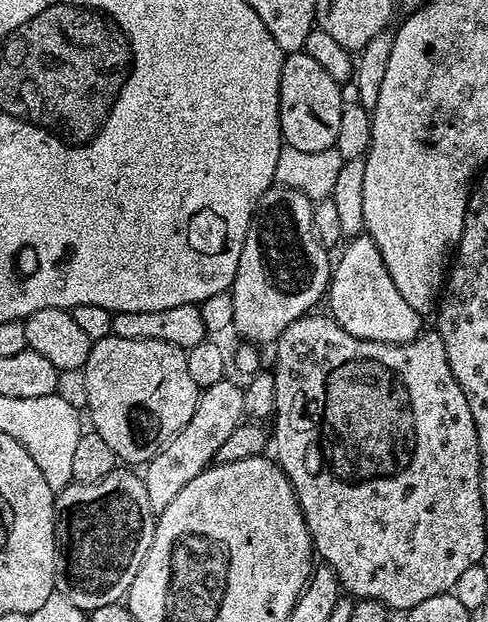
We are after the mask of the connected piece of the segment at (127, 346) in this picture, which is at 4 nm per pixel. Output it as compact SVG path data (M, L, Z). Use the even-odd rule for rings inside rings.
M107 335L93 342L90 357L83 365L86 377L87 414L92 414L91 426L114 449L117 460L124 465L147 465L173 437L190 421L194 405L200 399L201 388L194 385L190 369L186 369L186 351L166 341L149 339L123 339Z

